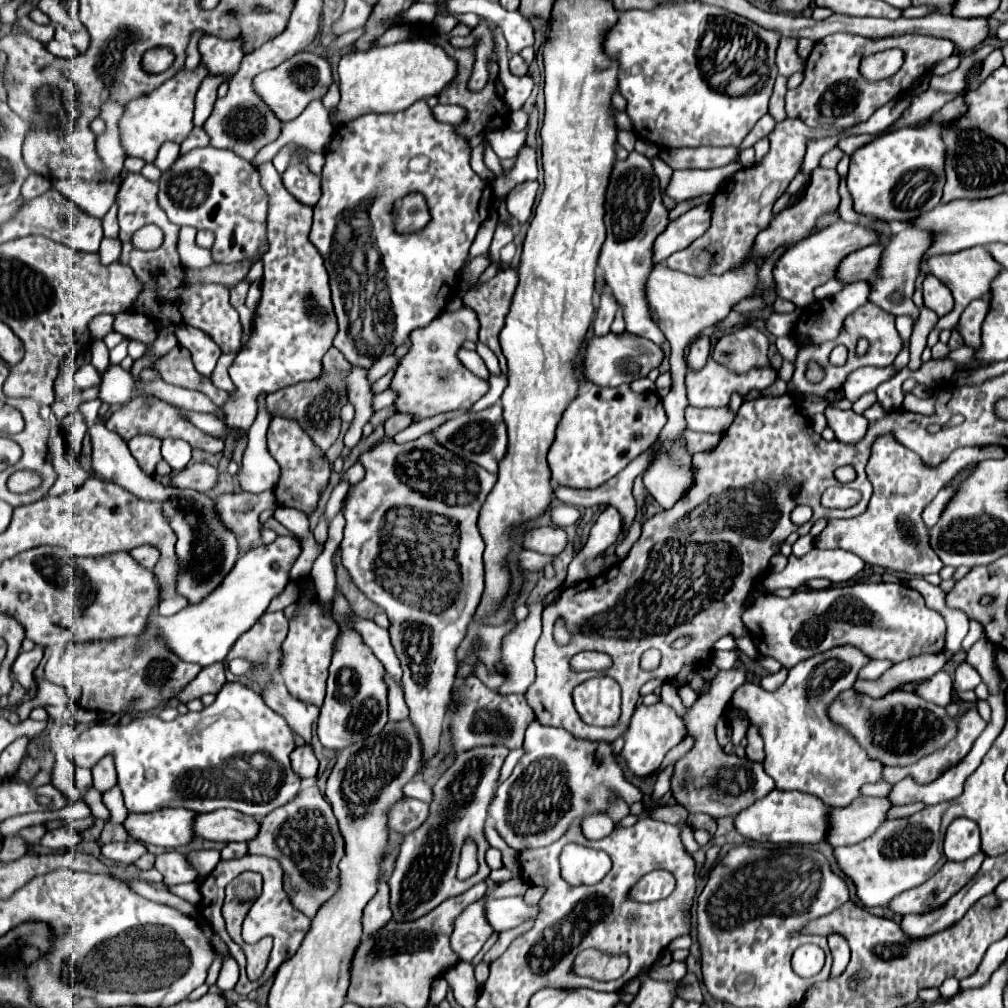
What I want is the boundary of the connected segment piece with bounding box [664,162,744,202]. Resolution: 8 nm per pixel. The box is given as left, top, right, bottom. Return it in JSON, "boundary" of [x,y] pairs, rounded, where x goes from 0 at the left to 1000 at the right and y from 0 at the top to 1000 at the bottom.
{"boundary":[[[726,161],[716,167],[704,167],[704,169],[669,169],[663,185],[659,187],[659,194],[677,200],[681,196],[688,196],[700,190],[710,190],[712,185],[726,177],[732,169],[738,165],[734,161]]]}

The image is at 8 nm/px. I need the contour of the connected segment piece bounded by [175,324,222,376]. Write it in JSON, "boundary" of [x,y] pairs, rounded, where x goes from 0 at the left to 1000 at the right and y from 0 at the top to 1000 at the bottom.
{"boundary":[[[180,321],[175,325],[174,332],[181,343],[185,343],[190,351],[192,365],[200,373],[208,373],[216,353],[220,351],[218,345],[206,335],[206,331],[190,323]]]}

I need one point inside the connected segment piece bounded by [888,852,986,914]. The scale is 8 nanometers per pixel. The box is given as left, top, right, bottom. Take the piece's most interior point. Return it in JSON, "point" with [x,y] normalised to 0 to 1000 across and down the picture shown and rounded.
{"point":[946,868]}

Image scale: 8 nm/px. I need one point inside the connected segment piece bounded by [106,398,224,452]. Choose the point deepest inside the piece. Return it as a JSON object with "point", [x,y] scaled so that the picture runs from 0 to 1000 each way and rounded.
{"point":[150,413]}

